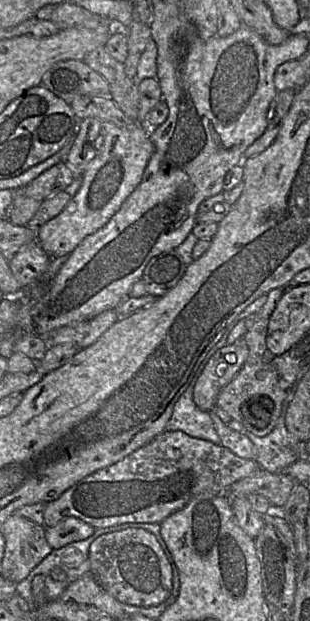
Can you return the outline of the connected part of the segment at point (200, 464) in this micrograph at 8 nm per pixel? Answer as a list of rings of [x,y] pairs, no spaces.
[[[165,430],[122,460],[86,476],[66,490],[58,499],[46,503],[43,525],[46,528],[53,527],[64,517],[69,516],[76,517],[96,529],[122,523],[160,524],[198,495],[227,494],[233,483],[261,469],[255,460],[241,458],[222,445],[191,437],[180,430]]]

